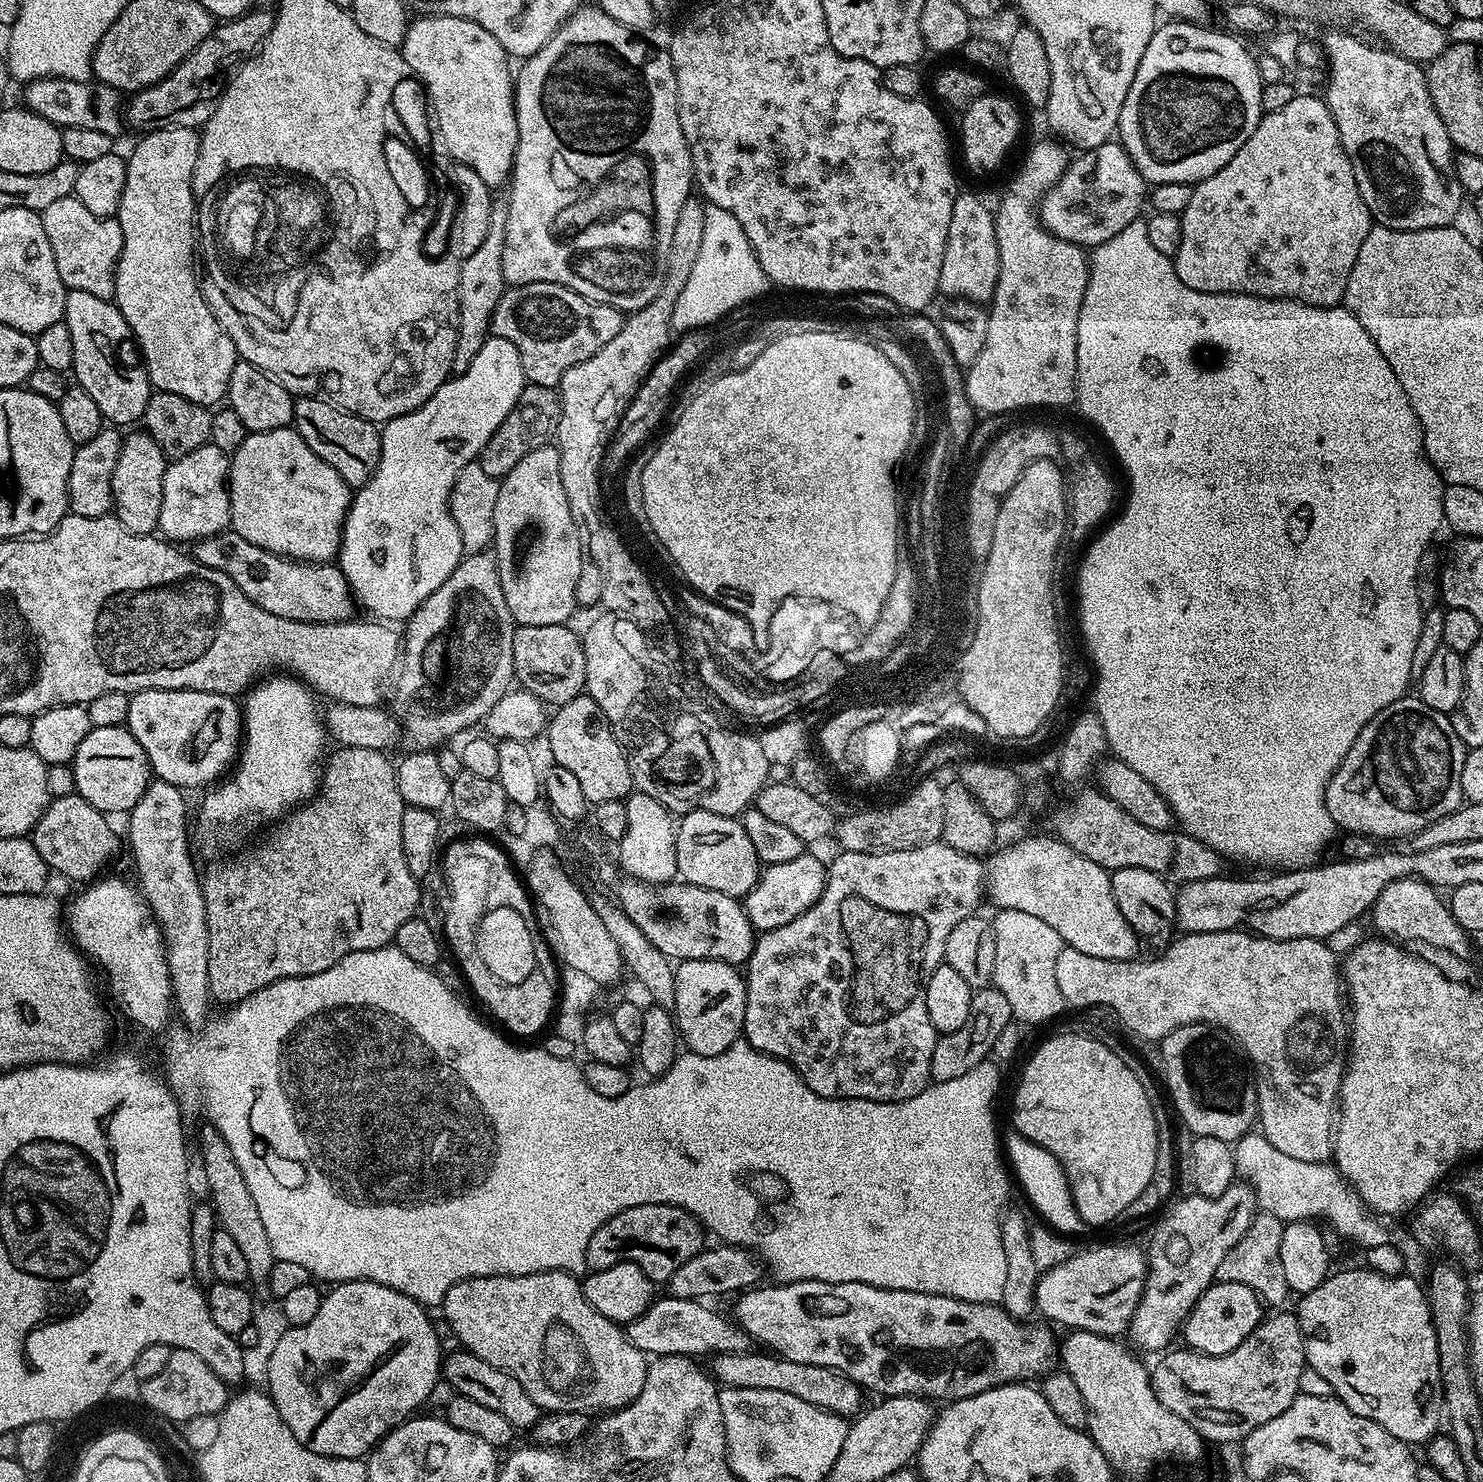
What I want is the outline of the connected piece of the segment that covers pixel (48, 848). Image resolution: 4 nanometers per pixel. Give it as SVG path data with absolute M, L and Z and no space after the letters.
M78 795L49 799L48 809L32 827L30 839L55 875L57 872L68 880L91 882L107 869L104 867L115 858L120 844L122 848L121 837L120 840L116 837L116 832L108 825L108 820L105 813L90 806Z

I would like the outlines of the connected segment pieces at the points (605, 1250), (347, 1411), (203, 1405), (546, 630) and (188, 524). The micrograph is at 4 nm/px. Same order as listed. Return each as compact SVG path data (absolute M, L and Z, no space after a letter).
M647 1204L634 1206L624 1212L614 1214L598 1230L594 1230L594 1238L590 1238L590 1246L586 1246L586 1265L591 1271L606 1270L606 1266L614 1266L618 1262L634 1262L654 1282L666 1282L678 1270L678 1266L694 1258L706 1244L706 1229L696 1217L691 1216L685 1208L670 1206L669 1204Z
M345 1280L329 1288L332 1289L327 1289L324 1292L324 1301L322 1306L318 1306L318 1314L314 1314L314 1319L306 1322L306 1326L285 1327L283 1329L285 1332L277 1338L276 1345L273 1346L272 1353L268 1356L266 1391L272 1397L278 1414L282 1414L282 1422L286 1422L286 1426L290 1426L290 1434L294 1434L294 1438L298 1438L298 1442L306 1450L310 1450L315 1456L321 1458L333 1456L334 1458L359 1460L367 1457L368 1453L379 1444L381 1438L391 1428L403 1424L413 1413L427 1405L430 1392L434 1389L435 1384L442 1379L442 1353L438 1338L435 1336L433 1317L428 1317L424 1313L427 1312L425 1305L420 1304L414 1298L410 1298L390 1286L382 1286L378 1282L369 1280Z
M181 1348L172 1349L170 1362L166 1362L155 1378L143 1381L139 1387L139 1399L151 1405L157 1415L167 1421L186 1421L198 1418L198 1414L217 1415L230 1399L229 1385L224 1384L222 1378L218 1378L218 1374L214 1374L214 1370L210 1370L202 1358L198 1358L198 1354Z
M521 624L514 630L514 670L512 675L521 689L534 694L548 706L559 706L570 702L585 691L586 654L584 642L579 631L575 632L568 624L554 626L526 626Z
M210 442L169 463L162 482L162 514L159 527L159 531L169 541L203 540L207 536L217 536L231 525L228 497L229 463L229 453L218 450L218 446Z

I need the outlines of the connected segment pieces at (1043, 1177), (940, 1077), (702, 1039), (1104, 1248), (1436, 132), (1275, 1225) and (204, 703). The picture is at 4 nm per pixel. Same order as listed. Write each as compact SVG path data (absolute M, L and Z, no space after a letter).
M1009 1131L1008 1144L1006 1140L1006 1160L1016 1171L1016 1180L1024 1187L1030 1203L1036 1207L1036 1212L1041 1216L1047 1227L1060 1234L1072 1234L1068 1232L1085 1231L1086 1225L1081 1220L1078 1210L1074 1206L1074 1198L1070 1194L1070 1186L1058 1158L1050 1154L1042 1146L1030 1142L1021 1132Z
M994 986L975 989L966 1022L962 1022L958 1030L943 1033L936 1041L934 1054L930 1058L932 1080L937 1084L950 1082L950 1078L962 1078L962 1074L974 1070L974 1066L985 1063L992 1055L998 1034L1013 1020L1010 1002L998 989Z
M682 960L675 970L674 1019L683 1047L695 1056L722 1054L744 1030L746 990L741 969L721 960Z
M1100 1244L1097 1248L1086 1249L1085 1252L1077 1251L1066 1262L1041 1275L1036 1284L1035 1311L1041 1312L1045 1321L1053 1320L1048 1322L1053 1325L1061 1324L1064 1330L1093 1332L1099 1336L1120 1338L1127 1333L1134 1312L1138 1310L1138 1302L1144 1293L1147 1277L1148 1257L1143 1247L1135 1248L1132 1244Z
M1328 30L1322 39L1322 47L1326 57L1326 80L1328 76L1328 89L1322 92L1322 99L1328 105L1330 114L1334 118L1334 126L1338 126L1338 138L1342 138L1342 146L1346 150L1346 158L1350 158L1350 166L1354 166L1354 182L1358 182L1358 194L1362 194L1362 202L1370 210L1373 221L1379 227L1393 228L1399 232L1409 232L1410 230L1430 230L1431 228L1446 228L1453 223L1452 220L1460 212L1460 207L1465 207L1466 193L1459 184L1456 177L1456 165L1454 163L1454 145L1448 137L1446 126L1434 110L1434 102L1430 98L1428 89L1428 78L1425 69L1412 60L1402 58L1391 48L1385 48L1371 39L1360 34L1353 34L1348 30Z
M1261 1211L1256 1215L1252 1219L1250 1230L1246 1230L1246 1234L1240 1239L1238 1246L1234 1246L1230 1250L1230 1254L1226 1254L1226 1258L1222 1258L1222 1266L1218 1266L1216 1271L1216 1280L1242 1282L1242 1286L1250 1286L1250 1290L1258 1293L1265 1305L1287 1305L1284 1303L1290 1299L1290 1293L1286 1282L1286 1273L1282 1271L1282 1230L1284 1225L1283 1221L1268 1212Z
M147 688L141 692L131 693L128 701L130 710L126 727L134 734L138 746L142 746L151 775L155 779L170 782L182 790L200 787L203 789L219 781L233 767L242 743L242 708L233 697L199 692L189 688L178 690Z

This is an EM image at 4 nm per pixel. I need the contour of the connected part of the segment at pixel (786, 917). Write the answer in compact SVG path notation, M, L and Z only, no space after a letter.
M811 854L799 856L791 862L767 865L761 871L756 885L742 898L744 913L750 918L757 933L778 930L778 926L786 926L786 922L794 922L794 918L810 910L810 906L818 902L824 889L825 875L825 861L822 862Z

